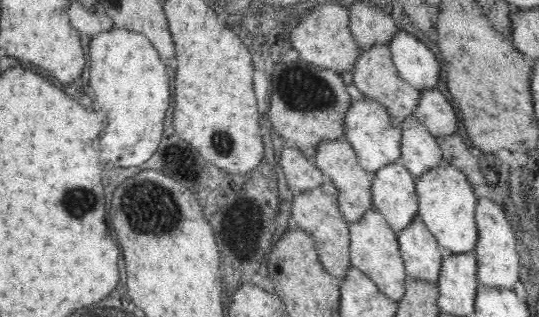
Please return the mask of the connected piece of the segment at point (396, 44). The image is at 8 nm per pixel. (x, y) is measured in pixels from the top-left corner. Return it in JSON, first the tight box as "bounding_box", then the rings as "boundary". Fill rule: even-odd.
{"bounding_box":[388,30,442,91],"boundary":[[[399,30],[398,34],[390,40],[388,46],[392,56],[392,61],[399,75],[402,76],[410,85],[417,90],[424,91],[424,89],[437,89],[442,77],[442,69],[438,67],[438,58],[434,56],[434,51],[428,48],[416,36],[412,37],[404,30]]]}

